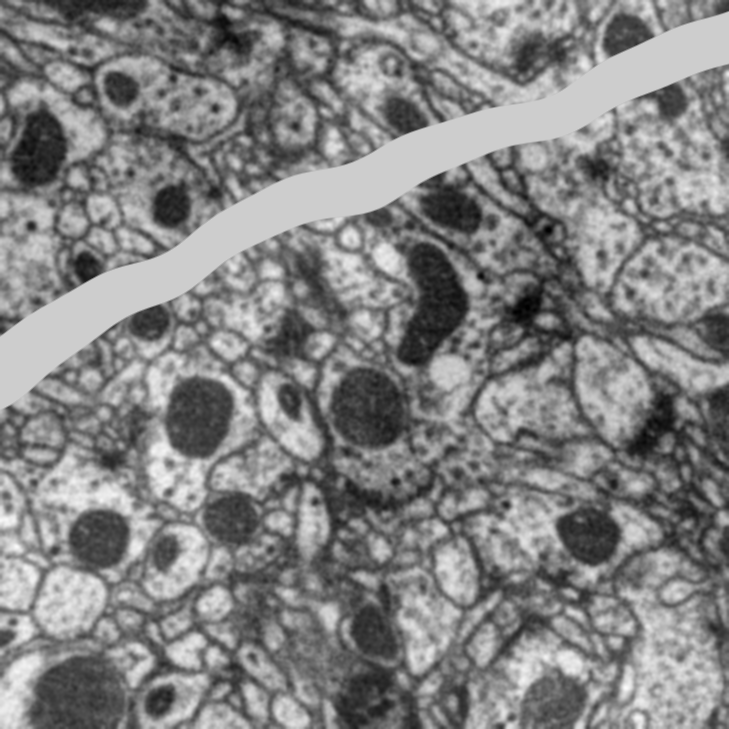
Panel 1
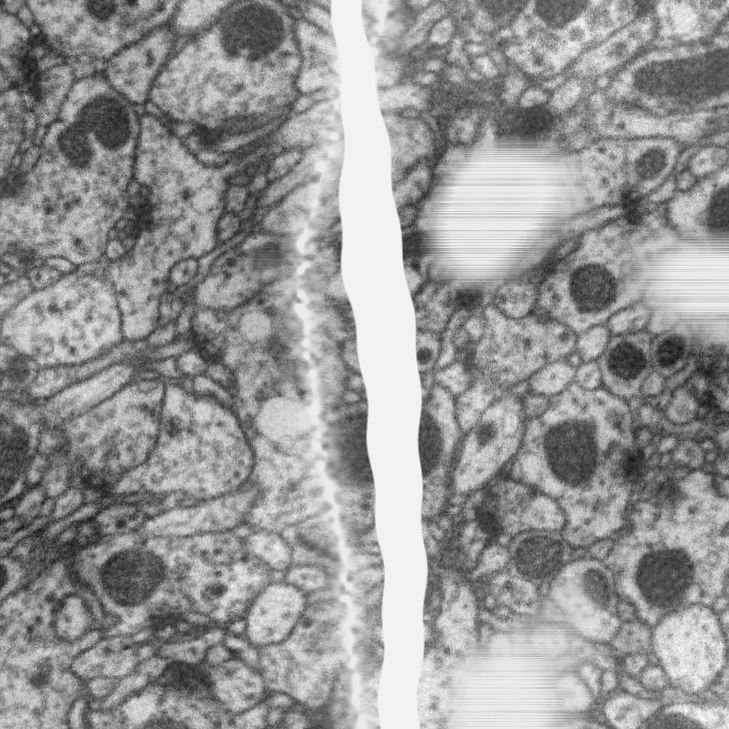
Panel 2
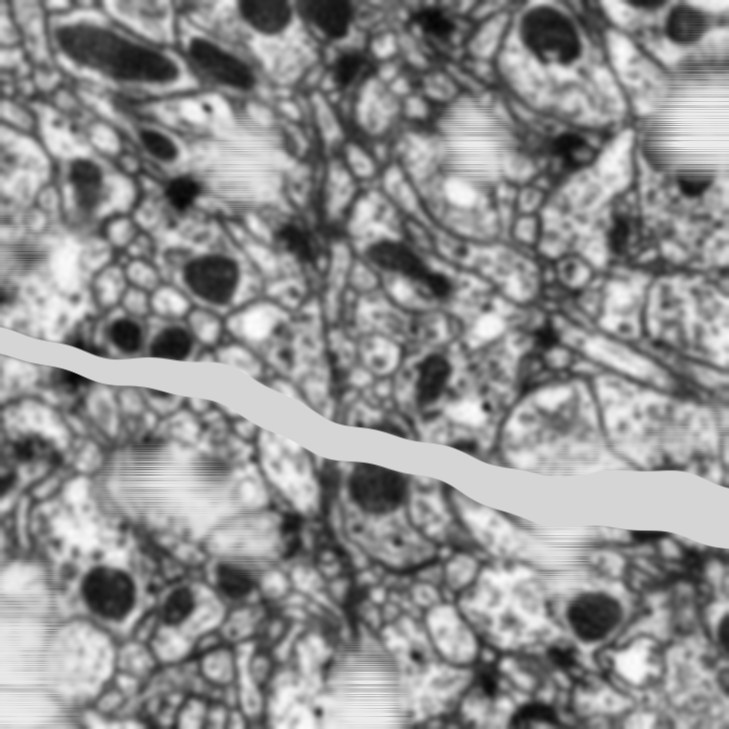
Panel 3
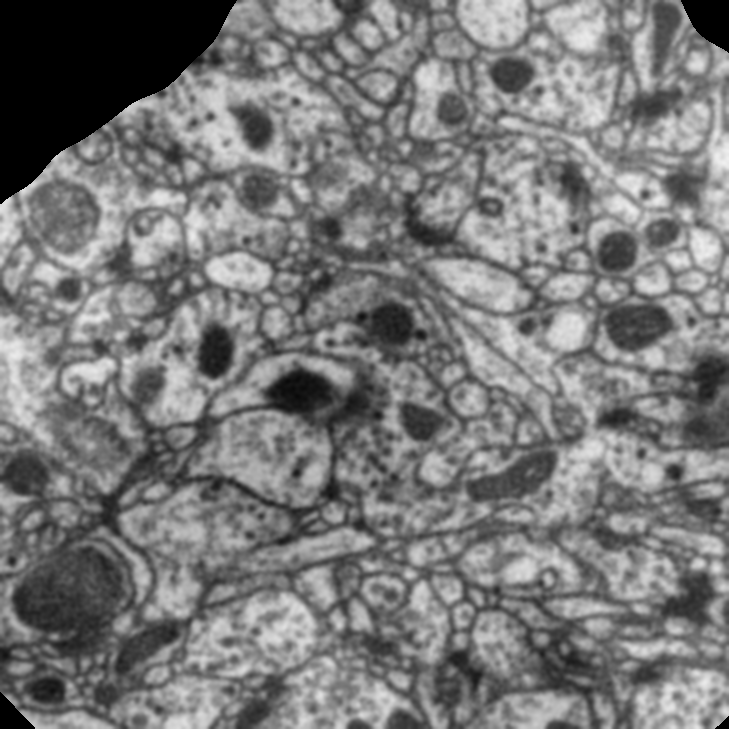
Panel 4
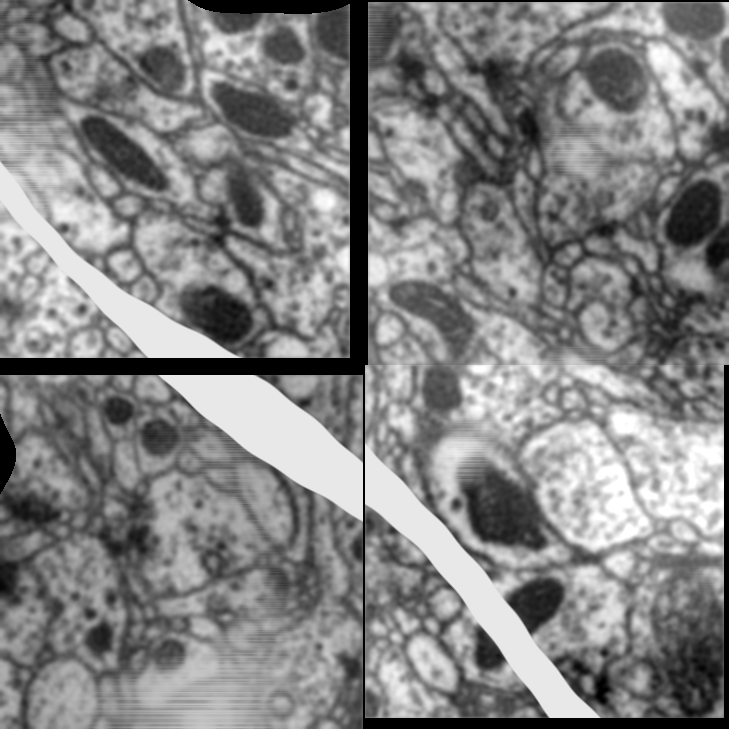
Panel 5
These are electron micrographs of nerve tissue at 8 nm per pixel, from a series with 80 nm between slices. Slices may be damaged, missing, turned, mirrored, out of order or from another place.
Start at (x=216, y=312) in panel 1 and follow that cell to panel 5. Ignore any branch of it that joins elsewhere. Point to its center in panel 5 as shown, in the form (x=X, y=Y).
(x=321, y=390)

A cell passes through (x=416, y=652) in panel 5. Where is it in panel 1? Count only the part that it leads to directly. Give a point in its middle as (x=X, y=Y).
(x=457, y=575)

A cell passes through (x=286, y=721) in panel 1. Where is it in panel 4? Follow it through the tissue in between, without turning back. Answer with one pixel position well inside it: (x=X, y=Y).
(x=269, y=52)

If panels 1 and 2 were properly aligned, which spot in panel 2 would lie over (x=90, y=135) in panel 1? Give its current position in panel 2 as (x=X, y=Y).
(x=678, y=218)

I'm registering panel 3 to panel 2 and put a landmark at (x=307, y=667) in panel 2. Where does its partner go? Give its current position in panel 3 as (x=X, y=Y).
(x=421, y=687)

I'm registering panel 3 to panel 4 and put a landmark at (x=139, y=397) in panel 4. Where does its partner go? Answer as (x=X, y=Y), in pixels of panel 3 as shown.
(x=607, y=614)

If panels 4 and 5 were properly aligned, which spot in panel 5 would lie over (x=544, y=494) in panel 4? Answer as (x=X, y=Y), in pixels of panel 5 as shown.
(x=426, y=272)

